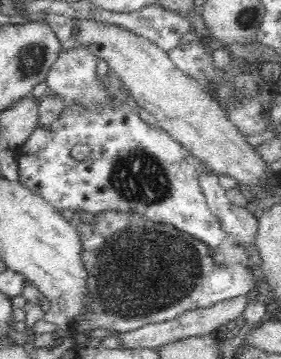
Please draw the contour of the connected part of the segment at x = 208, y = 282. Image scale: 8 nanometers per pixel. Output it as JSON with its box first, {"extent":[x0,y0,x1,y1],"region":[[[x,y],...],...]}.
{"extent":[68,210,258,333],"region":[[[103,210],[95,215],[96,222],[77,226],[87,293],[81,313],[69,320],[68,327],[78,332],[92,332],[96,328],[119,333],[136,330],[147,324],[172,320],[184,311],[206,308],[229,298],[250,294],[258,284],[251,264],[239,264],[233,261],[233,256],[228,256],[225,265],[215,264],[214,248],[172,223],[154,221],[136,211]]]}

